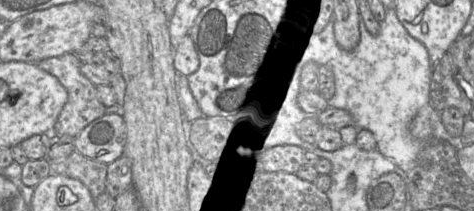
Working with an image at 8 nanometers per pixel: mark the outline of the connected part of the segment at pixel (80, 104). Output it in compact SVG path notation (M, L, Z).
M72 52L43 59L38 63L41 69L55 76L68 92L68 100L54 126L53 131L57 135L76 137L91 122L106 114L106 106L99 99L96 86L81 73L81 64L82 62Z

